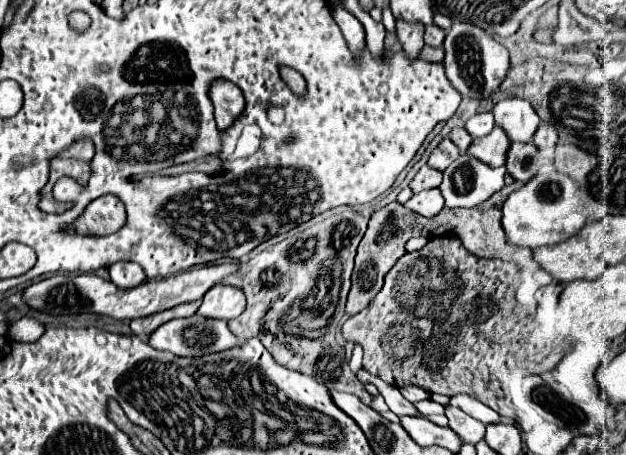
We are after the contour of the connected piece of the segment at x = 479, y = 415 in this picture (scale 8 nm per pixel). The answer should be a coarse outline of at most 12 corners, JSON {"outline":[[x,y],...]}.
{"outline":[[454,395],[450,405],[470,417],[488,423],[500,423],[496,411],[470,395]]}

